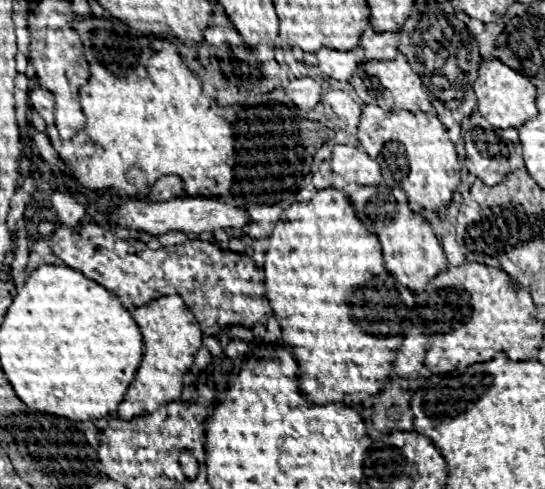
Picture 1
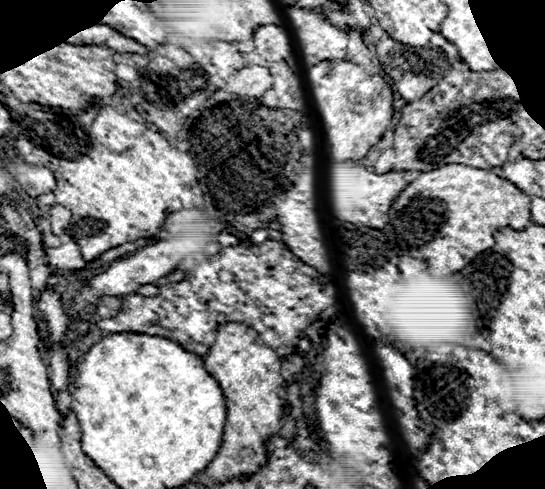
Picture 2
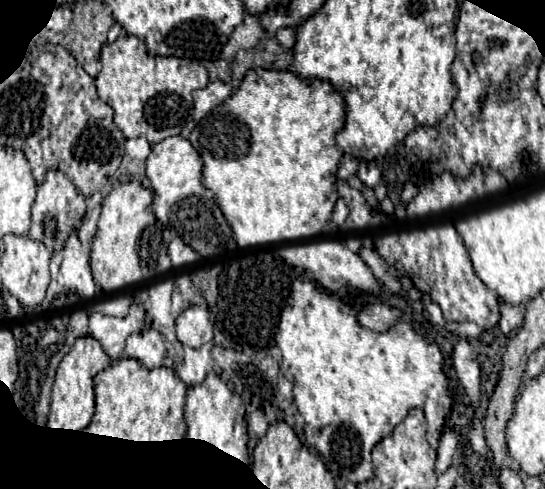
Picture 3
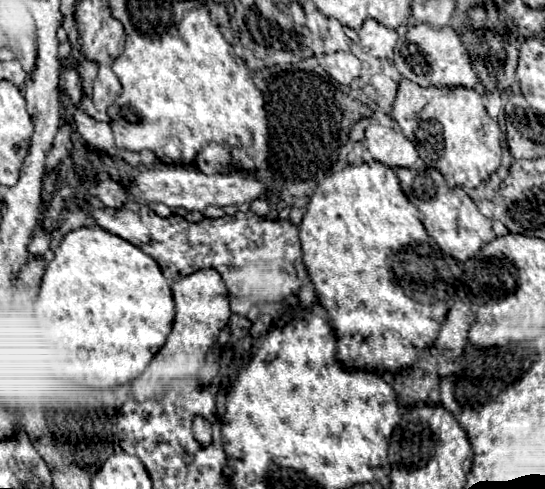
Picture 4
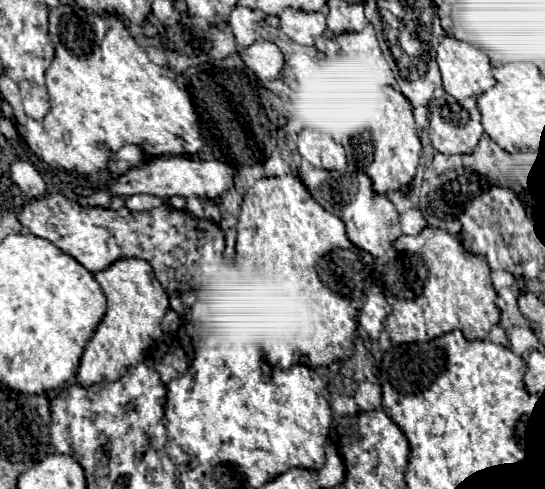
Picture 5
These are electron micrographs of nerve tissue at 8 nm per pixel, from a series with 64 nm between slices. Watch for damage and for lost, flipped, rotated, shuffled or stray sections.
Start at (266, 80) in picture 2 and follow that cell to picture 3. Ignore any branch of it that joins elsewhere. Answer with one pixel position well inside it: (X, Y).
(194, 327)

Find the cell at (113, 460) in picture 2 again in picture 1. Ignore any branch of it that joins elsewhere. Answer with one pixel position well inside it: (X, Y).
(68, 350)

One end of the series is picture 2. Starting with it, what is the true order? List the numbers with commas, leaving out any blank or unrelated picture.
2, 4, 1, 5, 3

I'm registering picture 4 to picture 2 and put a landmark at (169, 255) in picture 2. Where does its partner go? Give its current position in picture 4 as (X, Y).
(199, 191)

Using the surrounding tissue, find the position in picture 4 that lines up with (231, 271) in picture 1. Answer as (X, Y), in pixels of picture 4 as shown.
(264, 244)

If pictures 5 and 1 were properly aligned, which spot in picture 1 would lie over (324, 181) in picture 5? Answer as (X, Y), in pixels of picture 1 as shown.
(359, 196)

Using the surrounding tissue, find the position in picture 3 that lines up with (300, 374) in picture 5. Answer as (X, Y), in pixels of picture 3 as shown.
(311, 75)

